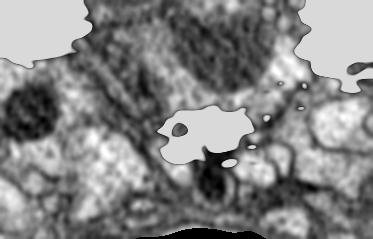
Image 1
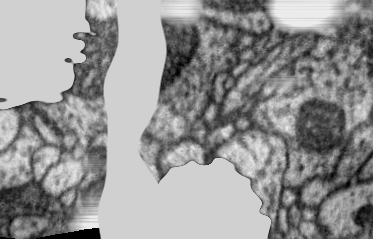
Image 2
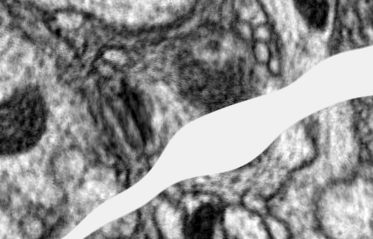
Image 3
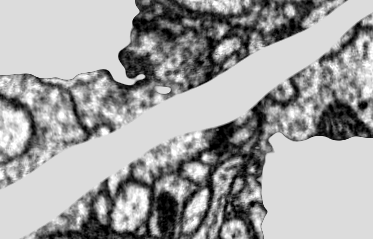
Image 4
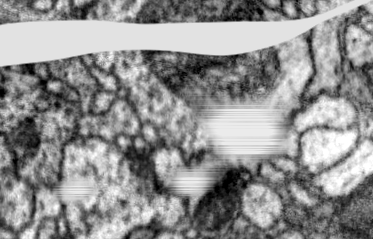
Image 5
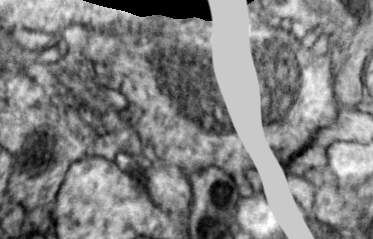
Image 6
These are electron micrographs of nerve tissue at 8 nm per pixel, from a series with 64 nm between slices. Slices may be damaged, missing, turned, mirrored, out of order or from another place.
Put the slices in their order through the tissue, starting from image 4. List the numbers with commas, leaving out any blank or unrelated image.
4, 3, 1, 2, 6, 5

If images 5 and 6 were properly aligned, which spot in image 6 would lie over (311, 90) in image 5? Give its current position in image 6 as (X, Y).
(330, 109)

